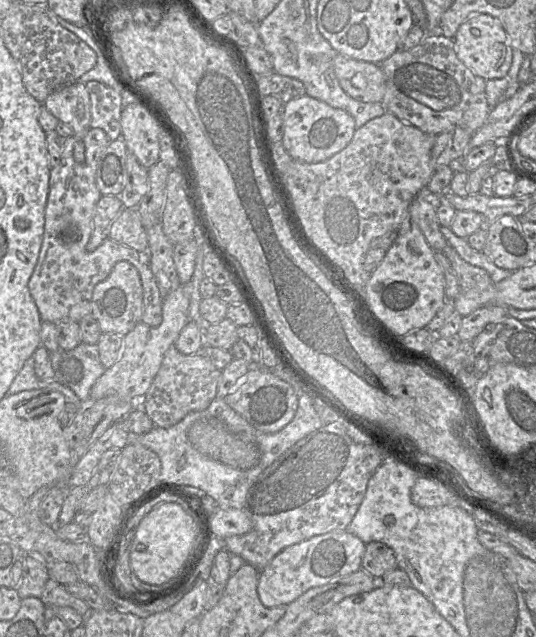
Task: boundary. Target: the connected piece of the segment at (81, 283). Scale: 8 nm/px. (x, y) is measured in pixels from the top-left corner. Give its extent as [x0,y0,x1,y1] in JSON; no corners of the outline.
[28,128,162,327]

